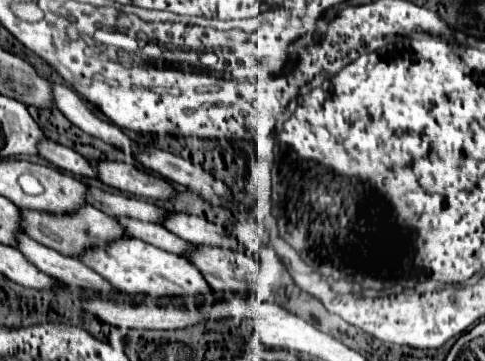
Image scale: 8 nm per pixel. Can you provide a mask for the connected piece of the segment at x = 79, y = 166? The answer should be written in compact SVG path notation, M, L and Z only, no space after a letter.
M47 139L39 145L39 155L63 171L69 171L69 173L81 175L81 177L97 179L97 169L85 157L77 155L77 151L73 151L69 147L61 147L61 145Z

